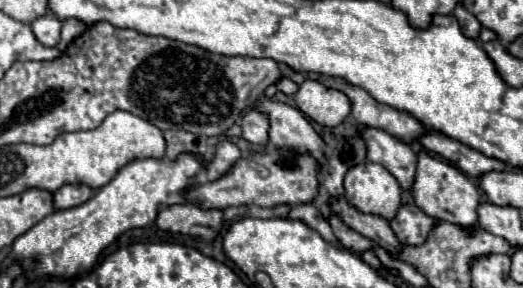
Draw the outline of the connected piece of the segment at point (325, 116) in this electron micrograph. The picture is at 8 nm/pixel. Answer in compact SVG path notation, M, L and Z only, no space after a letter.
M305 80L295 94L295 102L309 120L327 128L339 126L351 112L351 102L343 92L329 90L317 80Z

